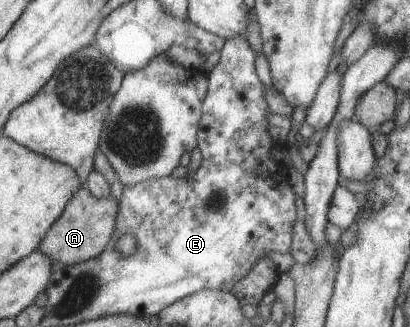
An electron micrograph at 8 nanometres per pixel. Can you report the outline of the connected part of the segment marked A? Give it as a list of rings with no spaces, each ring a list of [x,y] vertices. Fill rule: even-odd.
[[[82,184],[82,188],[74,195],[74,198],[65,208],[63,215],[42,239],[40,249],[49,255],[54,266],[70,266],[81,263],[97,256],[106,250],[117,230],[117,216],[121,204],[111,196],[99,199],[92,194],[92,191]]]

